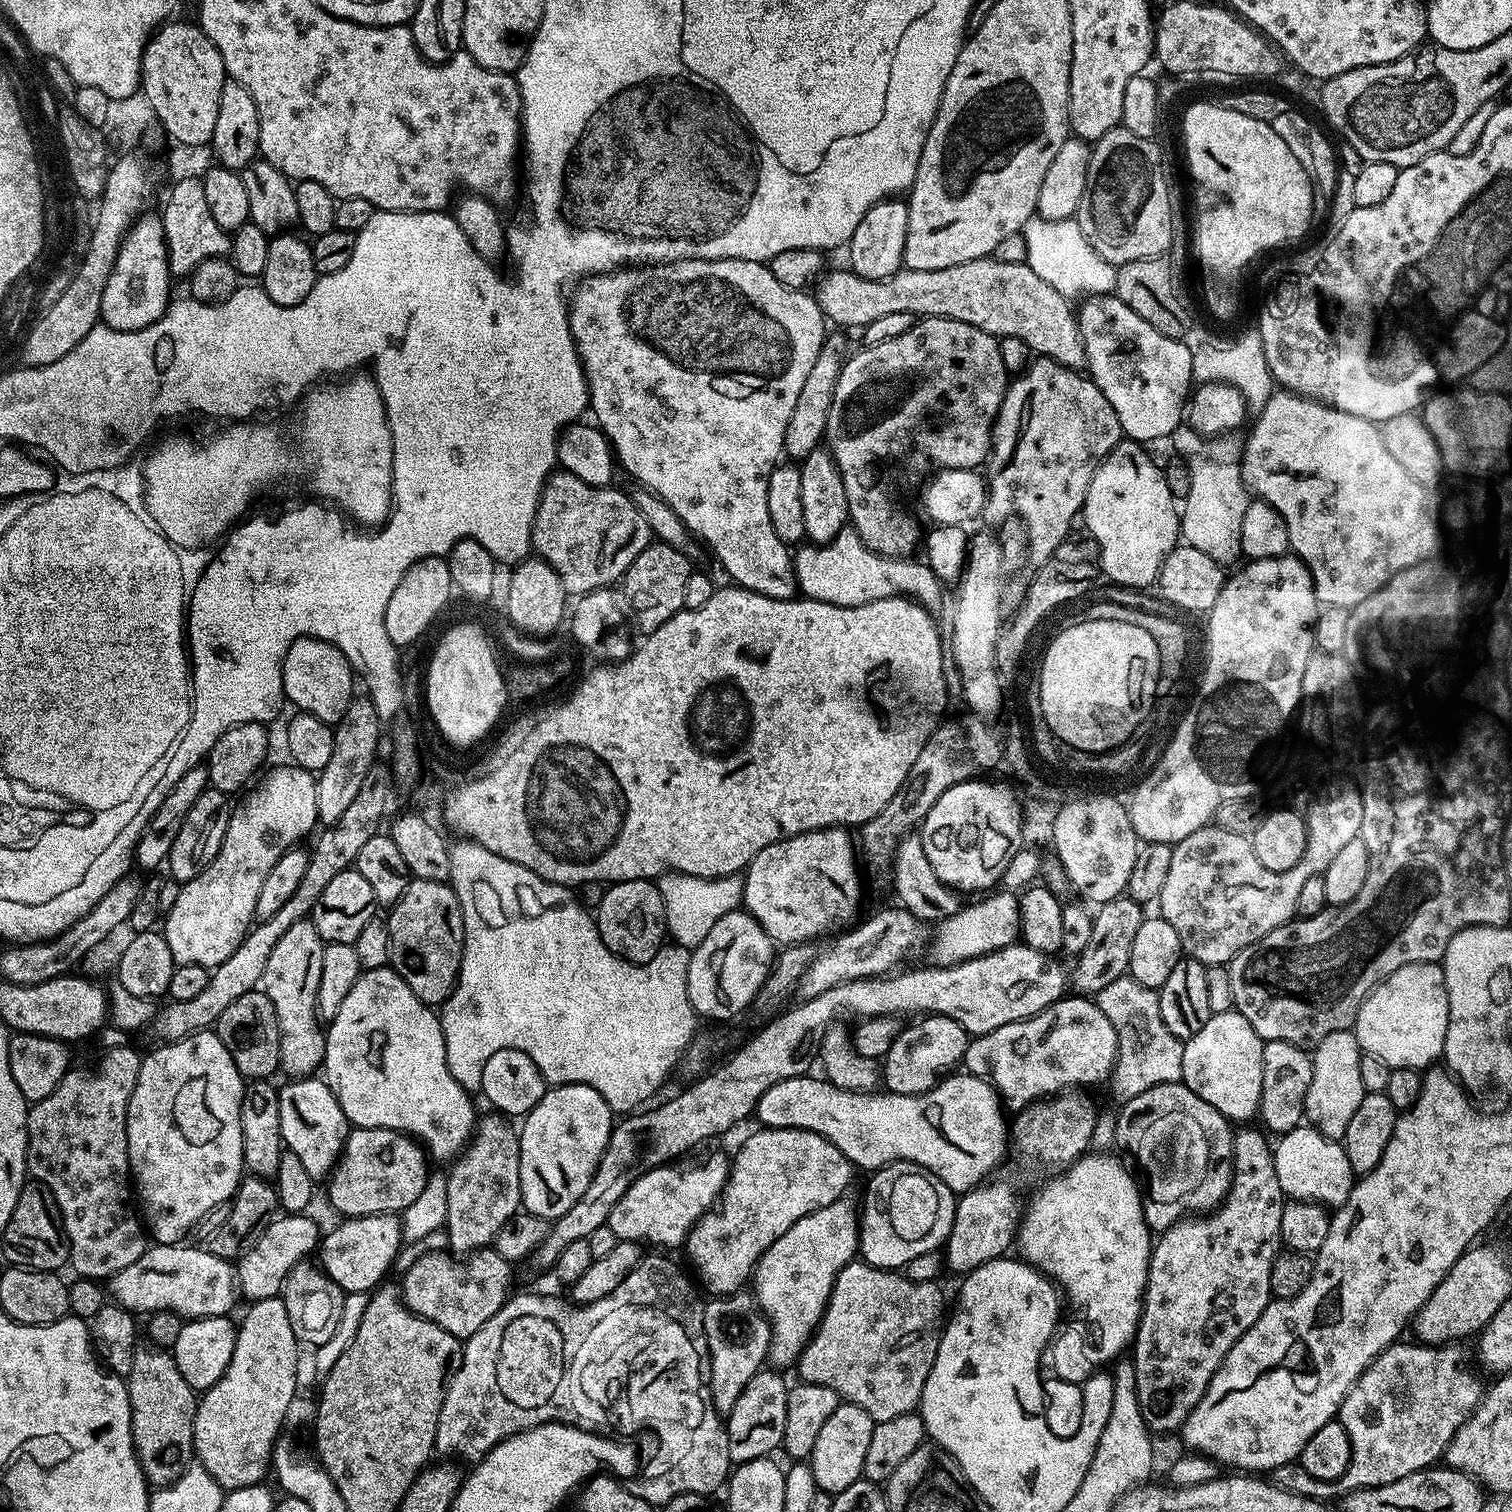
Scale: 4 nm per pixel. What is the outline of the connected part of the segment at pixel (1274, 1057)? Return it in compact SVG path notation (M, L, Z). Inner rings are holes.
M1270 1040L1263 1045L1262 1082L1260 1083L1261 1120L1270 1131L1283 1134L1301 1127L1304 1120L1304 1099L1310 1084L1312 1057L1304 1053L1303 1047L1294 1045L1289 1040Z

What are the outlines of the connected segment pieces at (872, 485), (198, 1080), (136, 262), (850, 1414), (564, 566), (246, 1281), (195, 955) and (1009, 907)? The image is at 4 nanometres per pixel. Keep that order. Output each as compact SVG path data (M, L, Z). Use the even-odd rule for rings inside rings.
M924 318L913 323L910 330L906 330L894 338L883 340L881 344L864 346L861 349L857 356L849 355L844 361L844 369L840 371L838 378L838 386L834 386L834 402L830 402L830 418L826 422L823 439L826 441L827 451L831 452L832 461L836 463L836 469L840 472L840 478L844 483L851 527L860 536L864 547L869 548L872 553L900 562L905 559L903 556L910 555L919 544L921 547L922 532L920 536L920 528L916 525L915 518L910 513L903 512L896 505L896 487L900 484L899 472L905 472L908 476L916 476L919 472L929 471L928 473L931 473L933 470L952 468L976 470L979 464L981 467L987 461L989 452L992 451L992 423L995 422L998 410L1004 401L1004 394L1008 391L1010 374L1004 369L1000 340L966 322L957 320Z
M205 1030L195 1032L193 1036L187 1036L184 1040L173 1040L159 1045L161 1048L153 1050L149 1056L145 1055L140 1061L140 1073L138 1082L134 1086L134 1094L130 1098L128 1107L128 1121L126 1122L126 1134L128 1135L128 1167L130 1180L134 1185L135 1195L142 1205L142 1220L150 1233L151 1239L157 1244L177 1244L187 1241L188 1231L195 1229L204 1217L209 1216L220 1204L228 1204L236 1195L240 1181L245 1175L246 1169L242 1158L242 1122L240 1121L240 1107L246 1087L245 1077L234 1066L226 1046L216 1036L215 1031Z
M141 219L134 224L120 245L120 253L116 259L116 265L106 282L106 290L102 290L102 306L100 307L100 320L103 327L113 328L115 332L141 332L143 328L149 328L157 324L164 317L170 303L168 296L168 248L164 244L164 225L159 219Z
M847 1402L837 1403L834 1414L830 1414L822 1430L818 1430L818 1442L814 1442L810 1457L814 1482L821 1493L837 1494L863 1477L866 1450L870 1447L873 1427L874 1422L861 1408Z
M557 471L545 484L540 493L540 501L536 507L536 517L532 523L532 546L535 555L550 565L556 571L562 582L565 593L583 598L590 592L607 589L621 579L624 573L638 558L642 549L650 543L648 537L648 524L644 516L628 504L628 500L620 492L615 492L615 487L592 488L586 482L582 482L577 476L571 476L569 472Z
M284 1214L281 1217L281 1220L273 1219L255 1237L251 1247L239 1257L236 1279L243 1299L245 1296L248 1302L277 1299L284 1291L284 1280L290 1270L294 1270L296 1264L307 1261L311 1257L308 1255L312 1251L313 1255L321 1243L322 1231L320 1232L319 1226L311 1220L311 1215Z
M284 762L281 768L276 768L260 785L257 786L256 792L252 793L245 804L240 804L231 809L228 817L228 825L226 826L226 838L222 838L222 846L218 850L218 854L210 862L208 869L202 874L198 874L198 878L187 881L181 887L178 898L174 902L174 906L170 906L170 910L162 920L162 935L164 940L170 946L170 954L176 959L177 965L193 964L209 970L215 970L220 964L224 964L230 958L230 954L234 954L234 950L238 950L238 946L244 941L250 929L256 920L256 907L258 906L258 894L262 890L262 882L266 882L266 876L270 874L270 870L274 870L274 866L280 858L287 852L292 851L301 843L300 839L318 824L318 802L316 801L316 776L312 774L298 774L297 769L291 763Z
M998 890L979 900L982 901L970 908L961 907L952 916L944 917L935 925L936 933L931 933L930 943L926 948L926 953L932 959L929 961L935 967L958 966L979 956L1001 952L1020 940L1020 902L1015 891Z

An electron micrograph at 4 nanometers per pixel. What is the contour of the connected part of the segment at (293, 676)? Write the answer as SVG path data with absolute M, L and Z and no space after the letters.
M305 634L288 647L282 658L282 692L301 713L318 718L322 723L335 726L346 714L354 699L352 665L335 643L314 640Z

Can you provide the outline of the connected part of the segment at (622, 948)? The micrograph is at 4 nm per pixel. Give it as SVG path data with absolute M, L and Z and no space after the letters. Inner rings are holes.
M621 880L600 900L600 909L594 912L600 940L617 957L636 966L649 964L661 955L666 944L664 903L652 880ZM633 960L633 961L632 961Z

